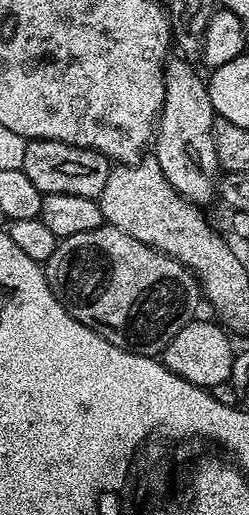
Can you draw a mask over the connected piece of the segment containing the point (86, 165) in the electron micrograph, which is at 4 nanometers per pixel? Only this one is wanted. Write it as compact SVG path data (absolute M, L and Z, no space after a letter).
M30 140L25 145L27 154L23 158L21 172L31 178L35 190L51 194L75 194L79 198L97 200L107 186L111 162L103 154L83 146L71 146L67 142L54 140Z

